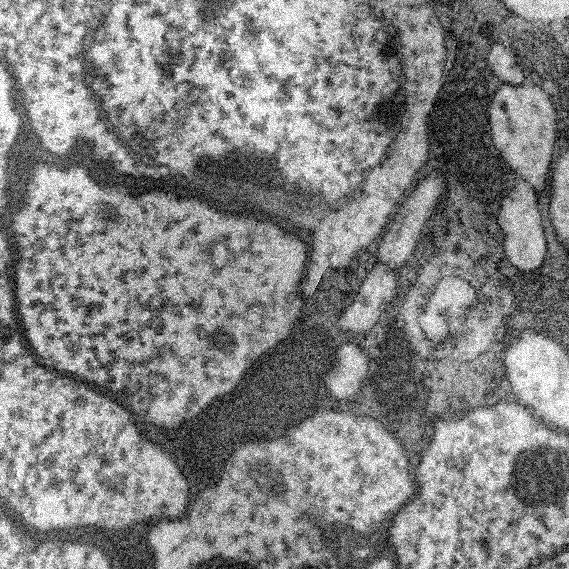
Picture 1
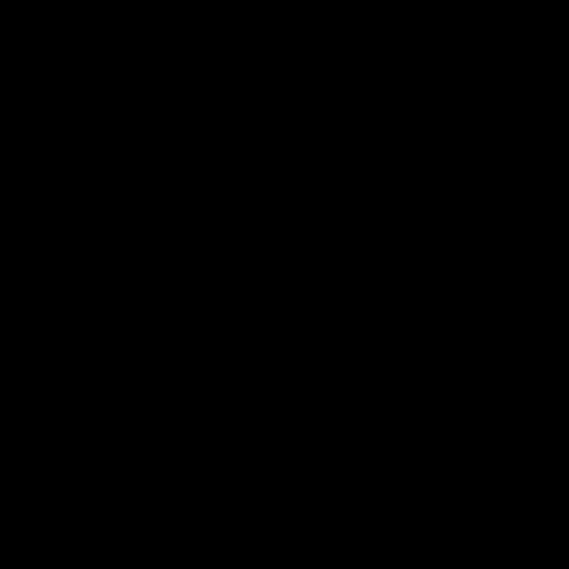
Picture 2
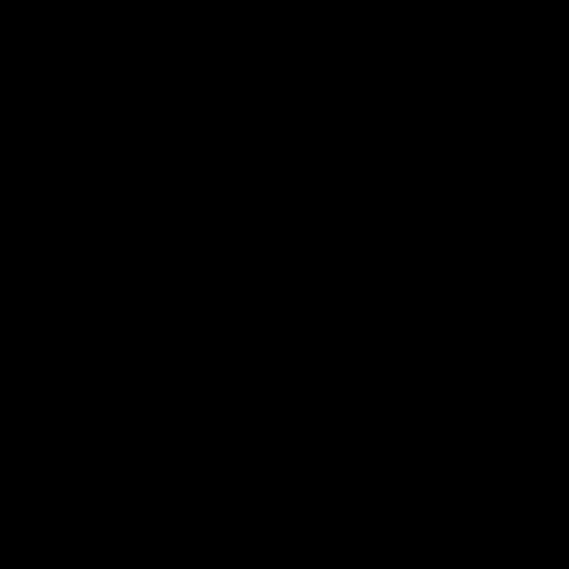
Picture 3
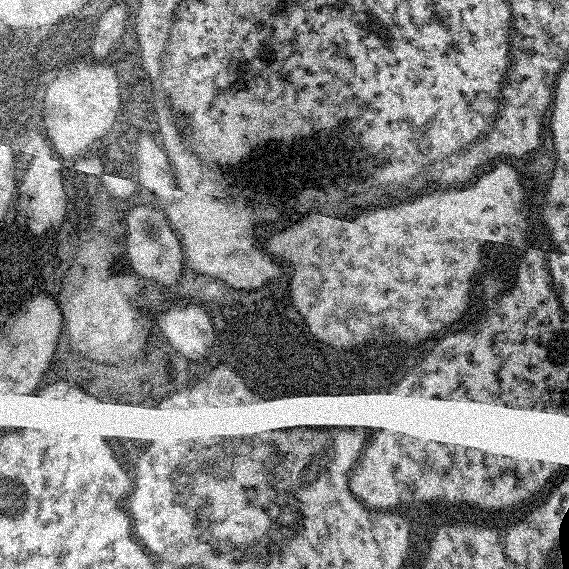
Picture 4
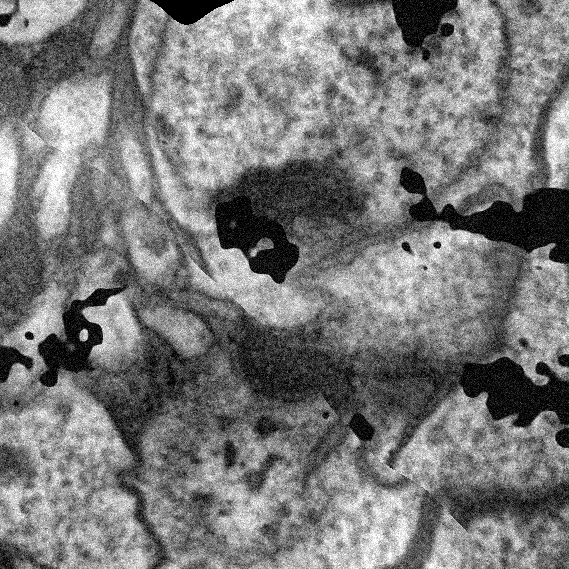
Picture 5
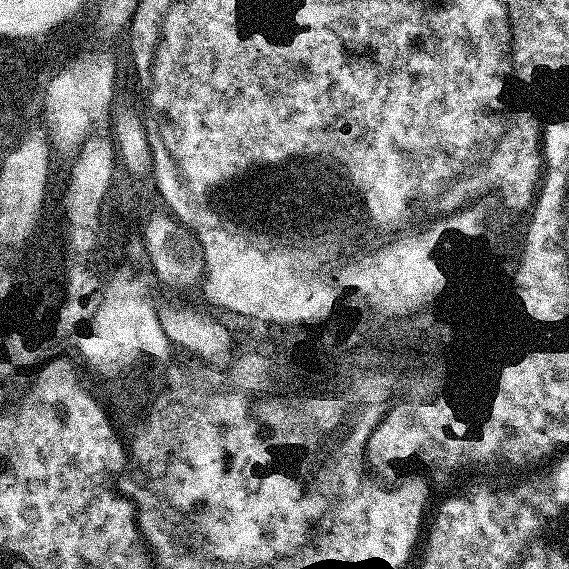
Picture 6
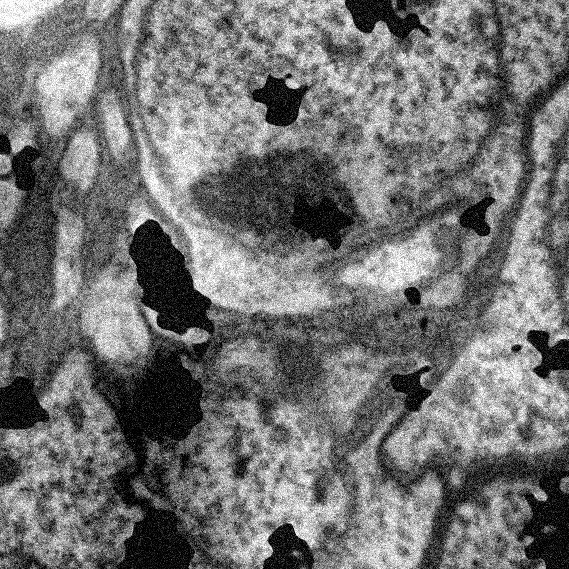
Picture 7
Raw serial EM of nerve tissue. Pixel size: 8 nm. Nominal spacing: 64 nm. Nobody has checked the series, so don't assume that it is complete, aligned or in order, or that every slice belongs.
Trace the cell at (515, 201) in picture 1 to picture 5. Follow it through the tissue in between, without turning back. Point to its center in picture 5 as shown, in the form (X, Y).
(52, 192)

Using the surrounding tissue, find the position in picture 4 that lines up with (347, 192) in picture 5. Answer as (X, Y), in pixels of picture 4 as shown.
(357, 163)

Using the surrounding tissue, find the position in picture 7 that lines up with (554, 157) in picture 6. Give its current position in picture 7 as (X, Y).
(539, 153)

